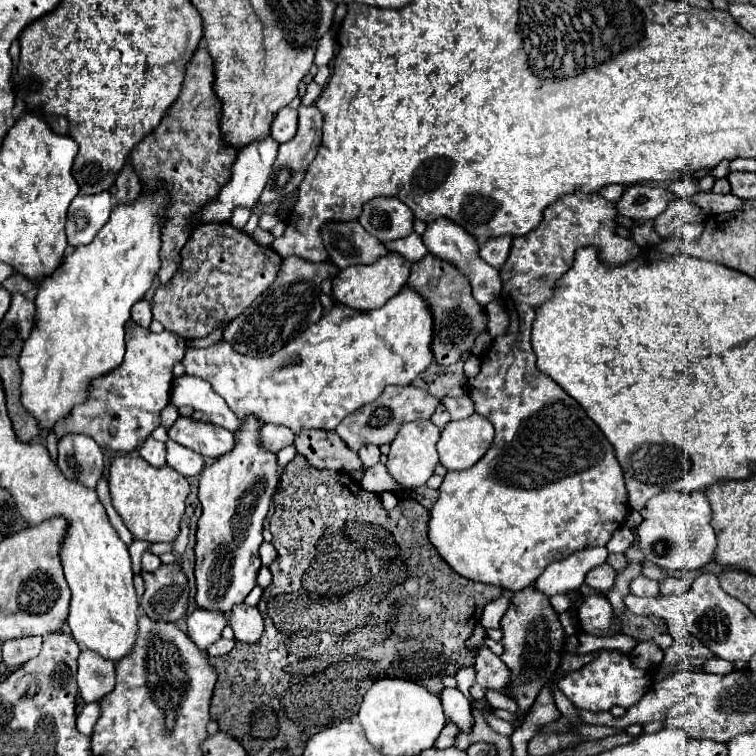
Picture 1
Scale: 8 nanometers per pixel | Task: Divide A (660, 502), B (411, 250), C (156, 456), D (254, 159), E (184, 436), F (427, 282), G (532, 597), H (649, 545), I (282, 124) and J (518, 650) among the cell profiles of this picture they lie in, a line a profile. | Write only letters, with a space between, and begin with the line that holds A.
A H
B
C
D
E
F
G J
I

